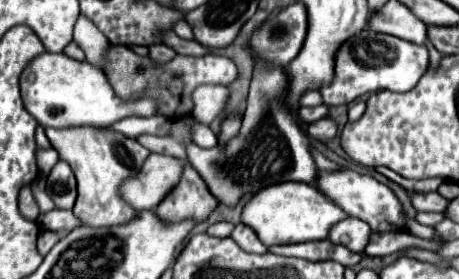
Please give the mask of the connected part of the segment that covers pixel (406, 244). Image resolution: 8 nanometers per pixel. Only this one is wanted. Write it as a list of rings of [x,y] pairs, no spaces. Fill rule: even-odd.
[[[372,231],[370,239],[368,239],[368,247],[364,249],[364,253],[370,255],[370,257],[386,257],[386,255],[392,255],[396,251],[415,247],[437,252],[440,250],[441,244],[414,237],[406,231],[396,231],[396,233],[392,233],[392,231],[384,231],[384,233]]]

